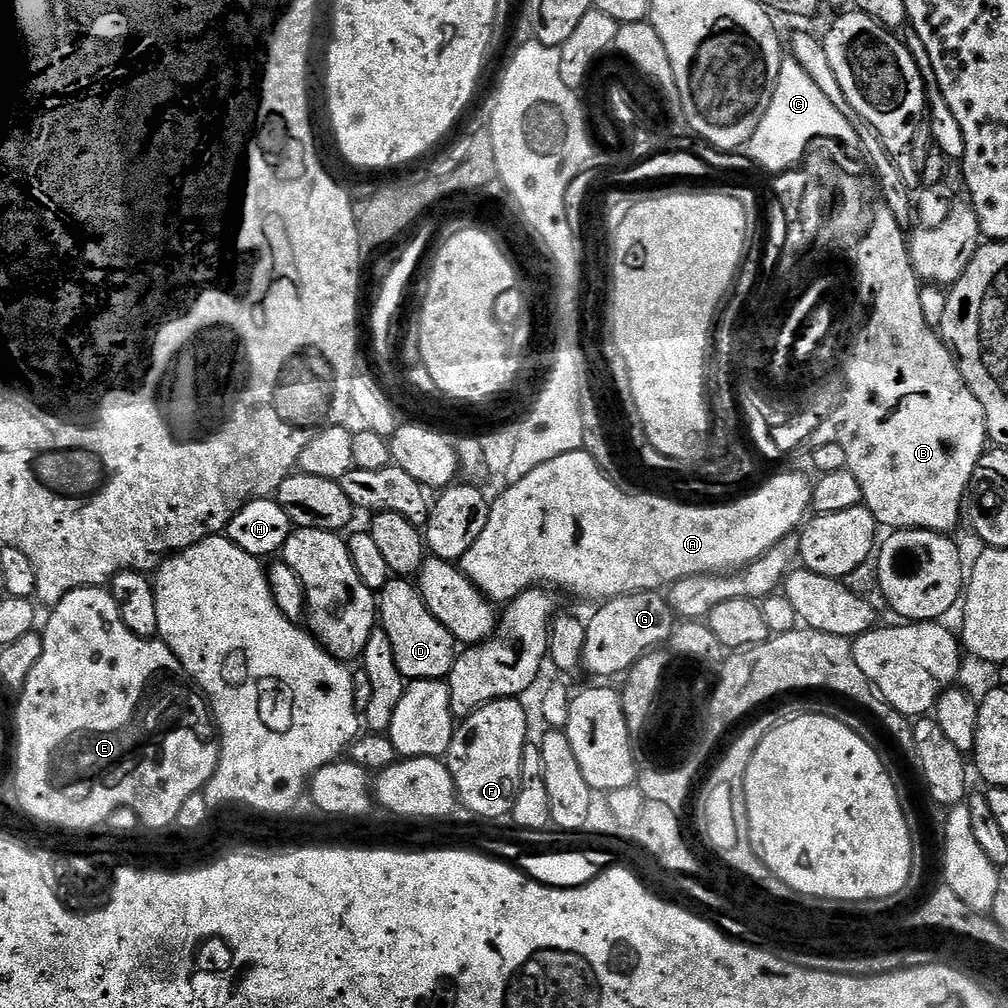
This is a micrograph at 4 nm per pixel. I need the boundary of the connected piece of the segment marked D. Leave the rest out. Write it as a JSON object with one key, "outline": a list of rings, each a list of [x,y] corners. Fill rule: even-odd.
{"outline":[[[389,578],[386,586],[378,593],[378,624],[390,638],[390,650],[394,650],[394,662],[398,662],[398,670],[404,675],[405,681],[442,680],[447,681],[458,655],[458,641],[430,614],[426,602],[422,598],[419,587],[408,578]]]}

